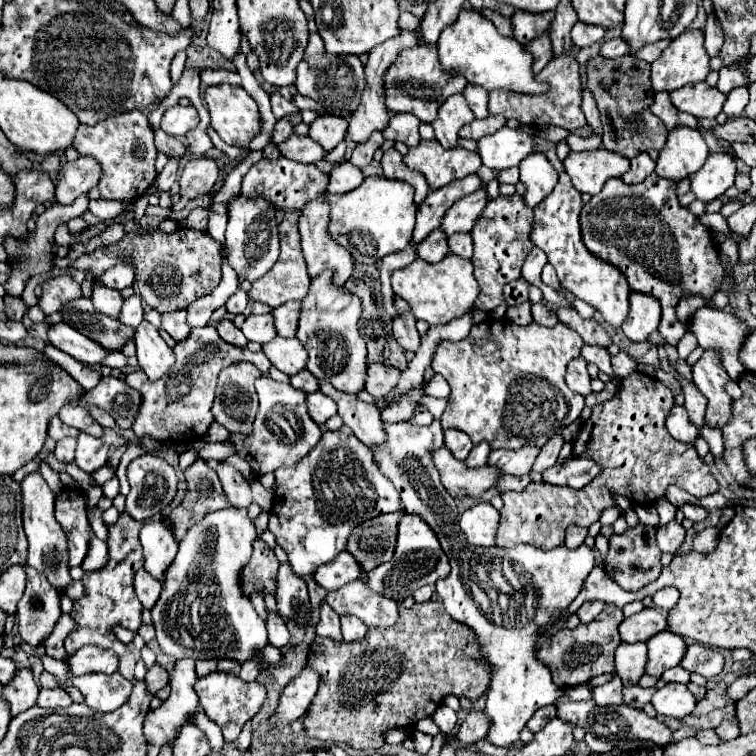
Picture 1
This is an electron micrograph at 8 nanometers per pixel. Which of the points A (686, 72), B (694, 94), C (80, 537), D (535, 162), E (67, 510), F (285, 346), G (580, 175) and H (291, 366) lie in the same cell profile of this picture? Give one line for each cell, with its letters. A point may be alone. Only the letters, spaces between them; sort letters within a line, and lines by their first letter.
A
B
C E
D
F H
G

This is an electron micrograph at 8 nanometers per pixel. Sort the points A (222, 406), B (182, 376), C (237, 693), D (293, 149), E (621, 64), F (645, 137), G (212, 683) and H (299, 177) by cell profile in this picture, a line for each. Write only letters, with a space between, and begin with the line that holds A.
A
B
C G
D
E F
H

